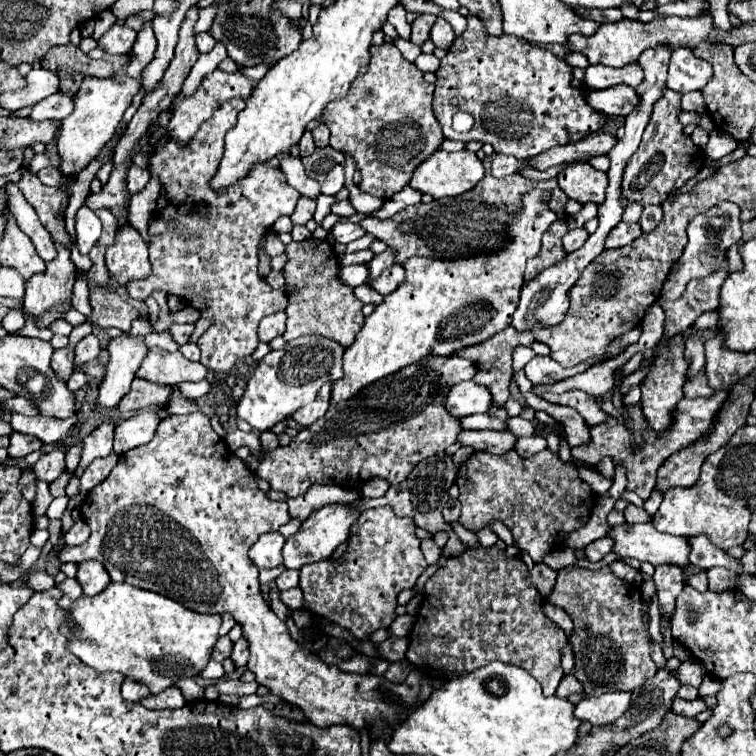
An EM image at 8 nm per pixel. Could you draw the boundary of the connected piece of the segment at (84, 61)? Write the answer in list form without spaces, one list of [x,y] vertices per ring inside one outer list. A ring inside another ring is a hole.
[[[74,44],[50,48],[50,52],[46,52],[46,56],[44,56],[44,60],[40,60],[40,64],[46,70],[58,72],[60,90],[68,92],[70,96],[76,94],[76,88],[80,88],[80,84],[86,76],[96,76],[96,78],[112,78],[114,76],[112,62],[92,60],[88,54],[84,54]]]

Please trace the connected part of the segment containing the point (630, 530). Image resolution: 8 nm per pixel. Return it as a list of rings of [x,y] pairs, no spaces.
[[[650,522],[612,526],[608,536],[614,540],[612,552],[620,558],[636,558],[654,566],[676,564],[686,568],[690,564],[688,540],[672,534],[662,534]]]

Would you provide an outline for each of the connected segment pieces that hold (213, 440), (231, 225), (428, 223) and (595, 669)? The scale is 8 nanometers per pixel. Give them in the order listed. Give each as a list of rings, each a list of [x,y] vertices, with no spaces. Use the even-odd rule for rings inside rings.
[[[192,412],[186,416],[164,418],[148,444],[132,448],[118,458],[118,464],[112,468],[108,478],[84,498],[80,504],[80,514],[90,526],[92,534],[82,546],[64,546],[58,550],[56,558],[62,564],[80,564],[94,558],[104,564],[112,582],[126,582],[156,594],[164,594],[200,614],[228,612],[236,624],[240,624],[242,636],[248,640],[248,670],[254,672],[256,682],[288,704],[296,704],[314,726],[328,728],[332,724],[352,724],[356,730],[370,728],[370,736],[378,738],[378,732],[384,726],[396,726],[394,714],[410,706],[412,710],[418,708],[416,698],[420,694],[422,678],[418,670],[410,672],[406,682],[392,684],[382,676],[360,676],[330,666],[290,638],[286,624],[262,598],[258,568],[248,560],[248,548],[252,548],[260,534],[278,530],[290,520],[288,504],[268,500],[264,492],[258,490],[254,472],[246,466],[246,462],[228,450],[224,440],[212,430],[206,414]]]
[[[224,100],[188,144],[176,144],[176,140],[170,138],[152,150],[148,170],[162,182],[162,196],[158,198],[156,210],[160,210],[158,216],[164,222],[174,222],[176,226],[150,240],[152,272],[126,288],[134,300],[146,300],[154,290],[166,290],[200,310],[204,318],[210,318],[212,326],[198,338],[202,350],[200,362],[226,374],[236,362],[252,356],[256,350],[260,320],[288,306],[286,292],[270,288],[268,282],[258,276],[258,244],[278,218],[294,212],[296,200],[300,198],[284,180],[284,174],[270,164],[256,164],[256,168],[232,188],[220,188],[220,192],[216,192],[210,186],[224,154],[224,134],[236,126],[236,116],[244,106],[244,100]],[[198,204],[204,204],[208,212],[198,212]]]
[[[512,174],[506,178],[494,178],[494,176],[484,176],[472,192],[464,192],[454,198],[440,198],[432,200],[428,204],[420,202],[416,206],[408,206],[406,210],[394,214],[392,218],[380,220],[374,216],[366,216],[360,226],[374,234],[378,240],[386,242],[390,248],[394,248],[396,262],[404,264],[410,256],[438,256],[438,258],[458,258],[466,254],[484,254],[500,248],[506,242],[506,228],[512,212],[520,208],[520,200],[524,192],[530,190],[546,190],[552,194],[550,198],[550,208],[558,214],[558,220],[548,228],[548,232],[542,236],[542,250],[538,256],[532,260],[534,264],[534,276],[536,272],[554,266],[556,262],[564,260],[566,252],[562,250],[562,236],[568,232],[566,226],[566,212],[564,206],[568,202],[568,196],[558,188],[556,178],[546,180],[546,182],[532,182],[522,178],[520,174]]]
[[[566,566],[558,570],[558,580],[548,596],[548,602],[566,610],[574,620],[574,676],[582,682],[586,696],[600,696],[614,690],[636,690],[656,674],[656,664],[650,658],[650,642],[640,610],[640,590],[612,574],[608,566],[586,570]]]

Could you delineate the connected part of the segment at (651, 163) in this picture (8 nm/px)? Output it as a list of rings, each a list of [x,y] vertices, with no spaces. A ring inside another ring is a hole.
[[[666,90],[666,94],[654,104],[654,112],[644,130],[640,148],[628,158],[622,176],[622,192],[624,192],[624,208],[632,202],[642,206],[646,204],[662,204],[670,192],[680,190],[688,180],[692,180],[704,166],[706,154],[700,146],[692,142],[690,136],[684,134],[684,126],[678,120],[680,112],[680,94]]]

